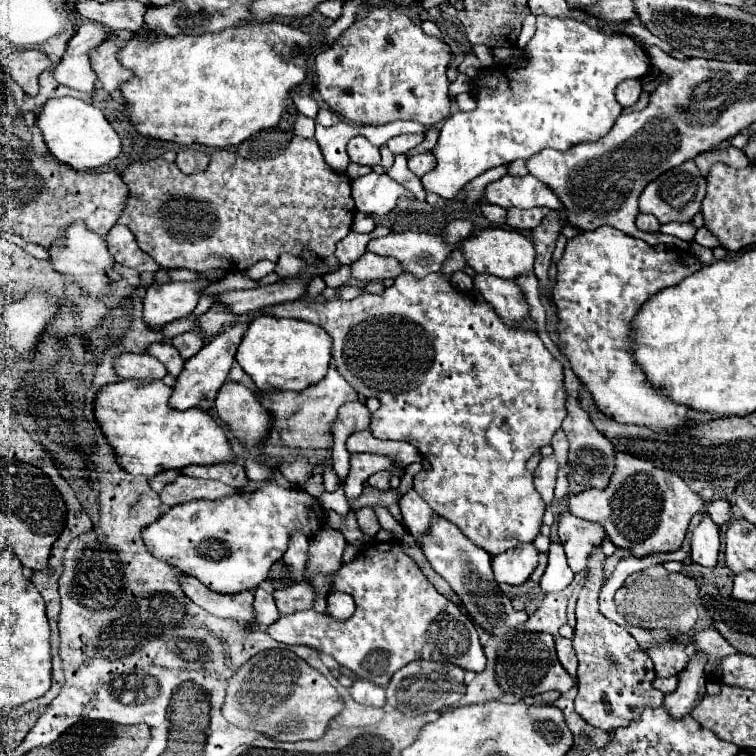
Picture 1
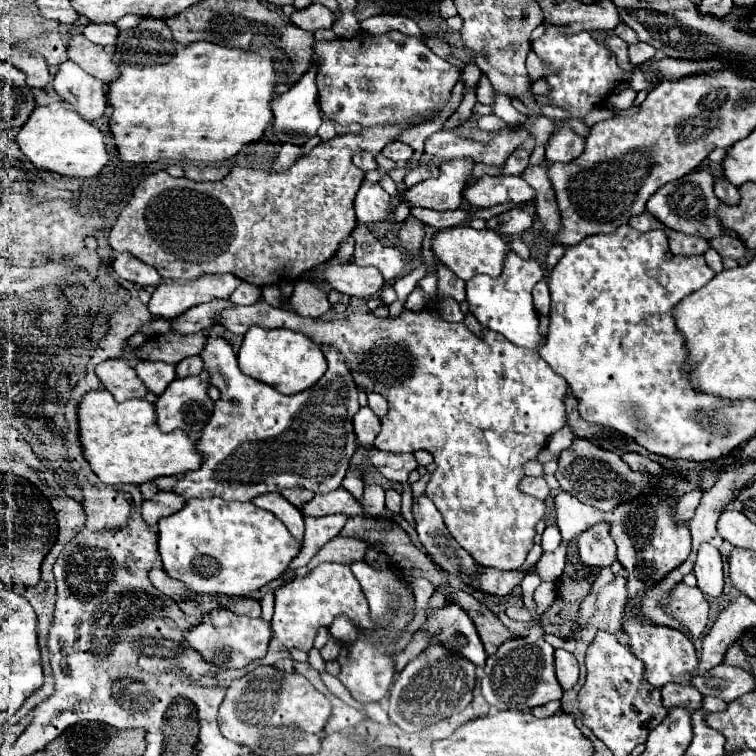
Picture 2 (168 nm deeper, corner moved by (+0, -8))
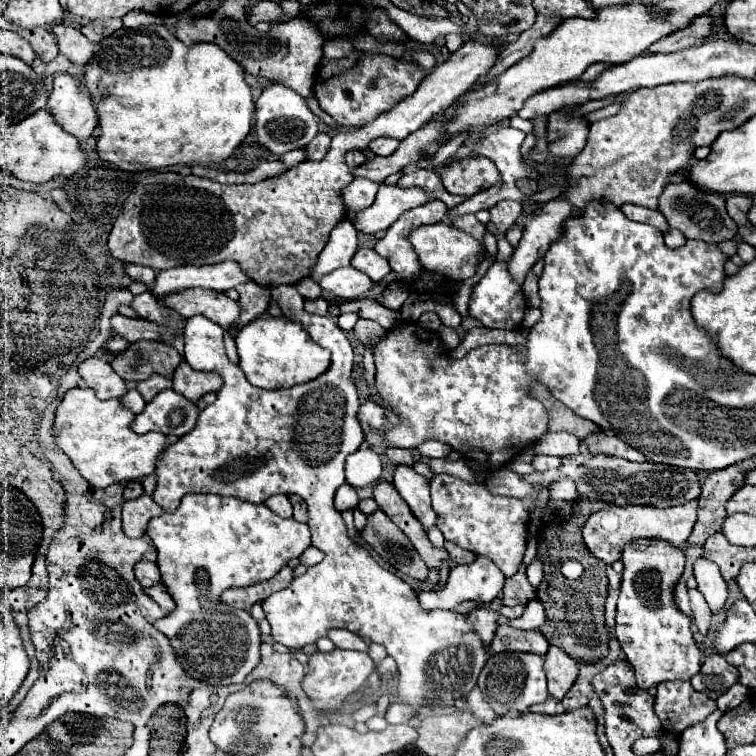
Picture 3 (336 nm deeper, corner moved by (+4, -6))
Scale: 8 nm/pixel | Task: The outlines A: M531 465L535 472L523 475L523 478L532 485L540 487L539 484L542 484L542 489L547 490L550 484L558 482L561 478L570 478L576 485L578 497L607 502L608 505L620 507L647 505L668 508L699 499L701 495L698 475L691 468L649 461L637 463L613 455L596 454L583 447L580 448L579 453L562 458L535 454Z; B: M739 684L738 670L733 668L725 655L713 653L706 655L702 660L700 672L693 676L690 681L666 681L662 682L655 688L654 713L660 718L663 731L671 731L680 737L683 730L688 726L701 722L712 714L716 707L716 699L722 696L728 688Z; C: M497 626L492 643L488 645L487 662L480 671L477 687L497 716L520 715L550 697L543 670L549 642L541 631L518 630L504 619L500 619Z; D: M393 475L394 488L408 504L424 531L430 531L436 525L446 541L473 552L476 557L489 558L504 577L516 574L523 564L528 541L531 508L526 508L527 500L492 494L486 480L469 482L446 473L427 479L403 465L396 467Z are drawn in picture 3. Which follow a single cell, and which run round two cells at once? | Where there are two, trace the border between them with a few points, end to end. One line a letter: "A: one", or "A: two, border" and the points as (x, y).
A: two, border (561, 458), (561, 462), (557, 467), (535, 471)
B: two, border (690, 681), (695, 689), (715, 700)
C: two, border (488, 655), (504, 650), (533, 651), (544, 655)
D: two, border (429, 479), (430, 501), (431, 507), (437, 516), (436, 524)

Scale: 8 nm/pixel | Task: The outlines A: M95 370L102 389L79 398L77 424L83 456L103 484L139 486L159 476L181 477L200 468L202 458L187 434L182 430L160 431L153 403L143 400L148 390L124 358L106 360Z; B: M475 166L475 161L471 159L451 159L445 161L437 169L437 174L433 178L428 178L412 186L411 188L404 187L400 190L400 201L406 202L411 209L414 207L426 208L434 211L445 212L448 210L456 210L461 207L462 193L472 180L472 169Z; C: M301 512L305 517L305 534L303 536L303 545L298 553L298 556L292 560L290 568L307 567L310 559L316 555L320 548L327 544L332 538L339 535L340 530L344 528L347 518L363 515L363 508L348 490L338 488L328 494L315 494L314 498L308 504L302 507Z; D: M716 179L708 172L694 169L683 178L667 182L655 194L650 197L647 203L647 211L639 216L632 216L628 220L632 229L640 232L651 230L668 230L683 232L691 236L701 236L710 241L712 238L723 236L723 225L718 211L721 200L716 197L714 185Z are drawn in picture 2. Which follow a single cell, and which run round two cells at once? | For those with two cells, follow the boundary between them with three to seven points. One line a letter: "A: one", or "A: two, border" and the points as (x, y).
A: two, border (102, 388), (106, 389), (118, 401), (131, 397), (142, 399)
B: one
C: two, border (305, 517), (307, 515), (318, 516), (331, 513), (343, 513), (347, 517)
D: two, border (647, 211), (653, 214), (666, 229)

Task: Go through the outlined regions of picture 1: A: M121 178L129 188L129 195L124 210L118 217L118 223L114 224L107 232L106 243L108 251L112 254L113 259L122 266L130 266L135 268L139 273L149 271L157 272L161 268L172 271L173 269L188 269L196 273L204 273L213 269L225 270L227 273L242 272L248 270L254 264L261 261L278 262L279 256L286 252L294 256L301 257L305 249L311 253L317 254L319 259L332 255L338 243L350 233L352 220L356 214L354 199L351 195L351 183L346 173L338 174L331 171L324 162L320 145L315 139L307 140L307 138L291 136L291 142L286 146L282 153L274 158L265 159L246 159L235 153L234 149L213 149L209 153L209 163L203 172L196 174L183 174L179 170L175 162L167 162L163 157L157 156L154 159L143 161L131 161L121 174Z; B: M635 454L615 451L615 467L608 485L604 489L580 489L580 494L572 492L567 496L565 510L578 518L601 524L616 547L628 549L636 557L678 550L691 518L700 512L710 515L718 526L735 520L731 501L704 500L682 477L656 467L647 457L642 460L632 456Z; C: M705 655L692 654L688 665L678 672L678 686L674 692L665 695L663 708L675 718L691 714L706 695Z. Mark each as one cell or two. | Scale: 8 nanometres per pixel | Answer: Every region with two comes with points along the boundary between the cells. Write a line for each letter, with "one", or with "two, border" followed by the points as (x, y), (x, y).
A: two, border (118, 223), (123, 223), (132, 232), (137, 245), (151, 257), (160, 269)
B: one
C: one

